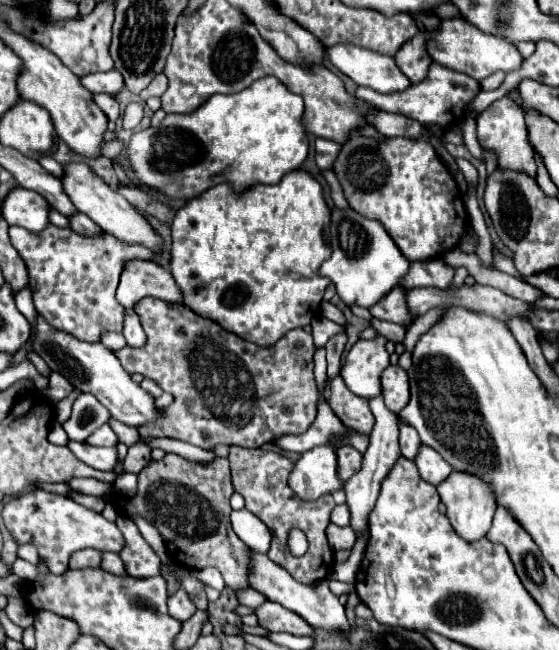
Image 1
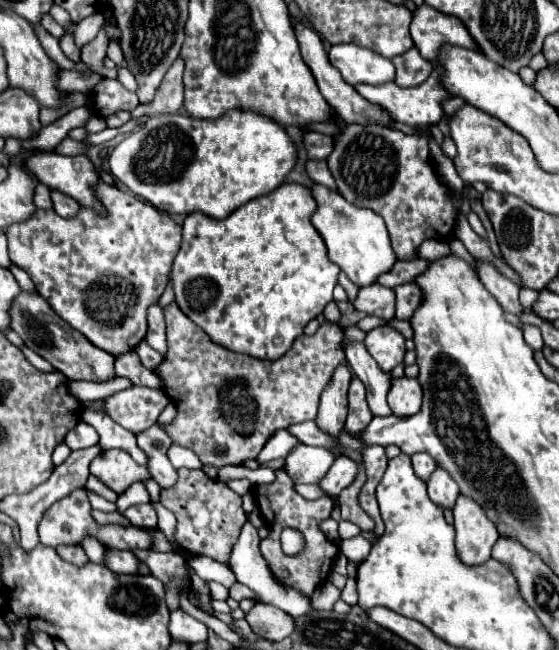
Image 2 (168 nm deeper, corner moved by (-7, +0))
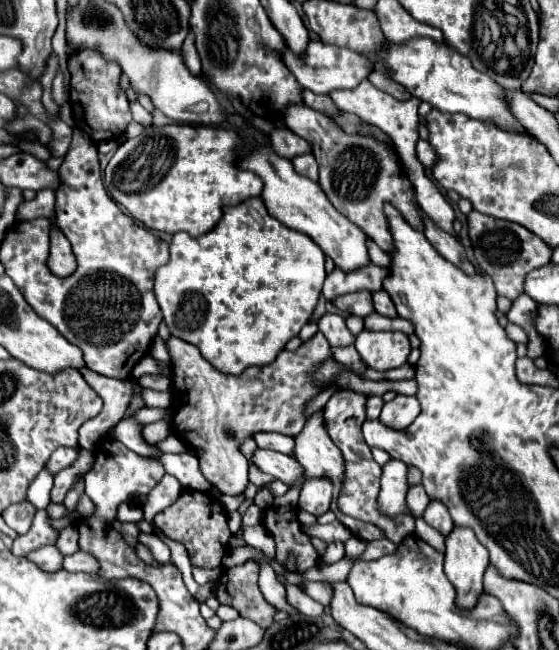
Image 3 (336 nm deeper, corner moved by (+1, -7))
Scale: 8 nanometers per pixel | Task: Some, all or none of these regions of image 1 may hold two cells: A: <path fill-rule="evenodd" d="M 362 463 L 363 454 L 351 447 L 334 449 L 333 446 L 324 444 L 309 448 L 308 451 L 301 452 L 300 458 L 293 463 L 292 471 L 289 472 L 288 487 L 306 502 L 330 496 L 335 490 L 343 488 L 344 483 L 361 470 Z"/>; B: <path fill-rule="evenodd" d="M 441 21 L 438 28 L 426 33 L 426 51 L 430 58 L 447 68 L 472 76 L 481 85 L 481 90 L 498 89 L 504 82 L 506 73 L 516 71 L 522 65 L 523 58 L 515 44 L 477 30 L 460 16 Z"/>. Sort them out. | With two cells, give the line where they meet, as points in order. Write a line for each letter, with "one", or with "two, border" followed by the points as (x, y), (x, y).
A: two, border (335, 449), (336, 475), (343, 483)
B: two, border (505, 73), (499, 69), (486, 76), (479, 83)

